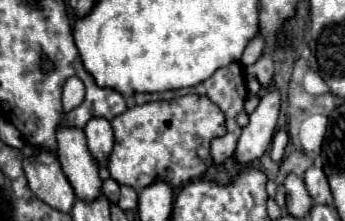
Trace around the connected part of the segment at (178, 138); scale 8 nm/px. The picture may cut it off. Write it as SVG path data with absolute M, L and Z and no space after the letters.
M184 95L172 101L130 107L116 115L110 125L116 139L108 163L112 179L136 191L162 179L176 191L190 181L204 177L212 159L210 143L224 135L224 113L220 113L204 95Z

